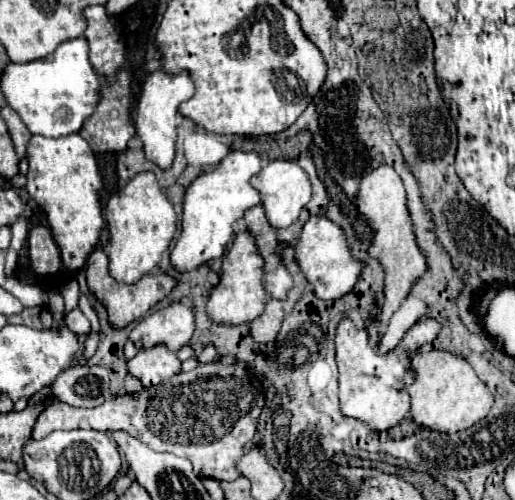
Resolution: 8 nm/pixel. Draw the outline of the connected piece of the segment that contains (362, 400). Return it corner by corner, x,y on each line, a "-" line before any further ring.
342,319
336,329
336,361
340,371
340,411
346,417
354,417
364,421
374,431
388,431
396,427
406,413
410,411
410,399
406,393
400,393
402,387
412,383
414,375
410,369
410,359
424,343
432,343
438,335
441,325
434,319
418,321
402,339
402,343
386,353
380,355
378,349
372,345
368,333
358,329
350,319

